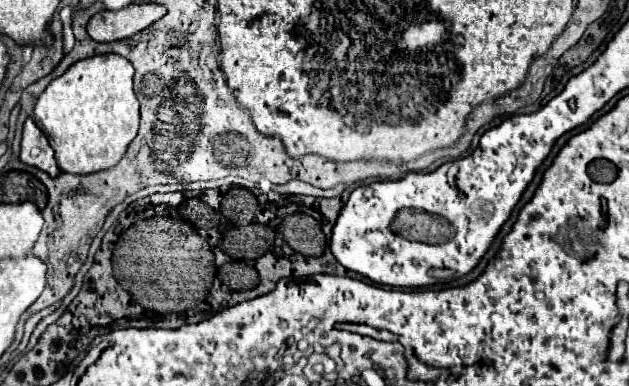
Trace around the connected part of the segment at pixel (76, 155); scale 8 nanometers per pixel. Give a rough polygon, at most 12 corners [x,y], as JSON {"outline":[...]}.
{"outline":[[73,63],[25,121],[51,177],[115,167],[137,137],[133,65]]}

